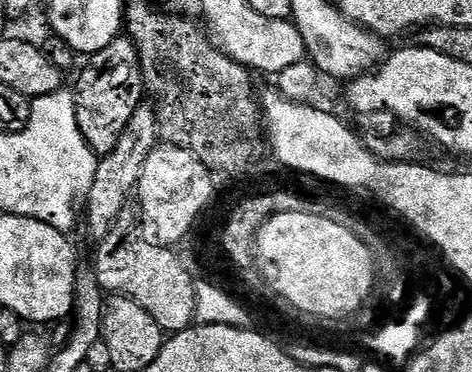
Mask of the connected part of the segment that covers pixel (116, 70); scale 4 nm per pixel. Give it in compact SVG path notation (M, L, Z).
M121 36L85 62L88 63L74 85L78 128L92 151L97 156L103 156L114 152L118 140L122 140L122 132L126 132L126 124L130 124L130 116L134 116L134 112L145 101L140 56L131 38Z

